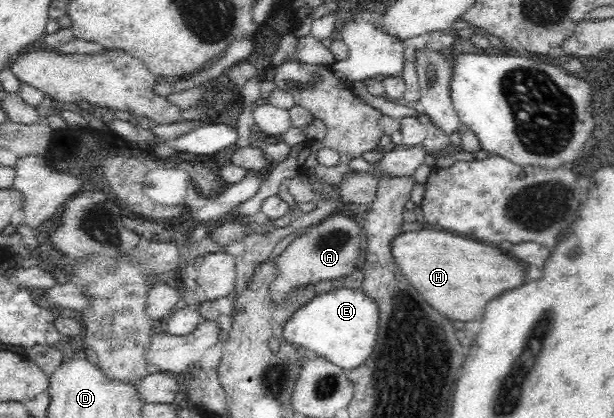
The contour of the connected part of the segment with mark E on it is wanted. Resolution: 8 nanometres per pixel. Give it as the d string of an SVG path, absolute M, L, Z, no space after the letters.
M337 288L321 292L311 298L311 302L289 316L284 326L284 337L290 344L302 347L310 355L322 356L339 368L353 370L361 366L373 352L379 309L362 290L355 288Z

